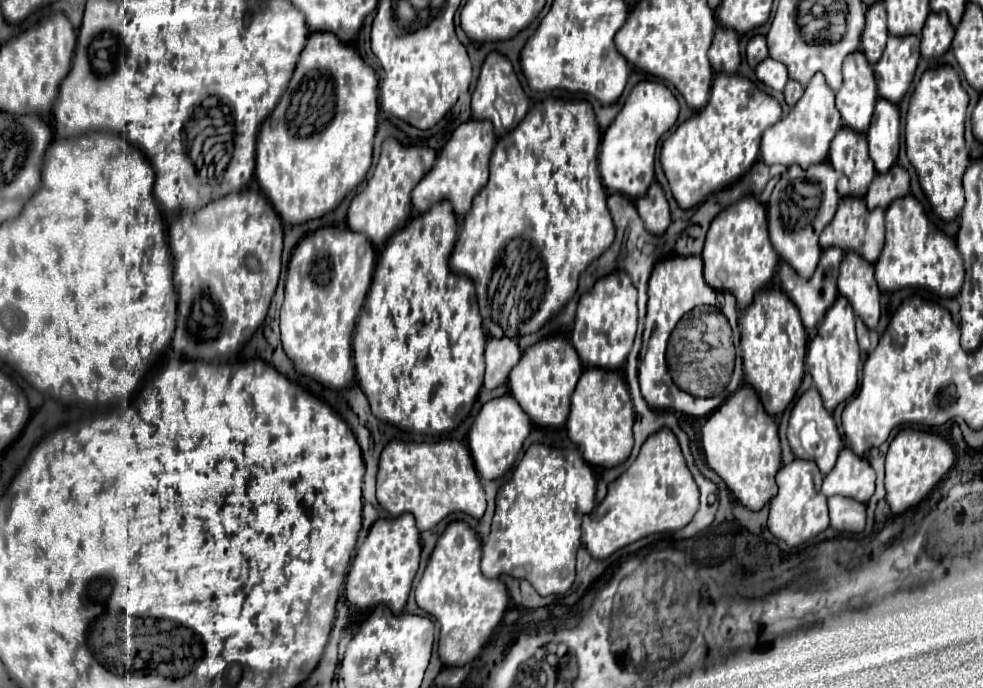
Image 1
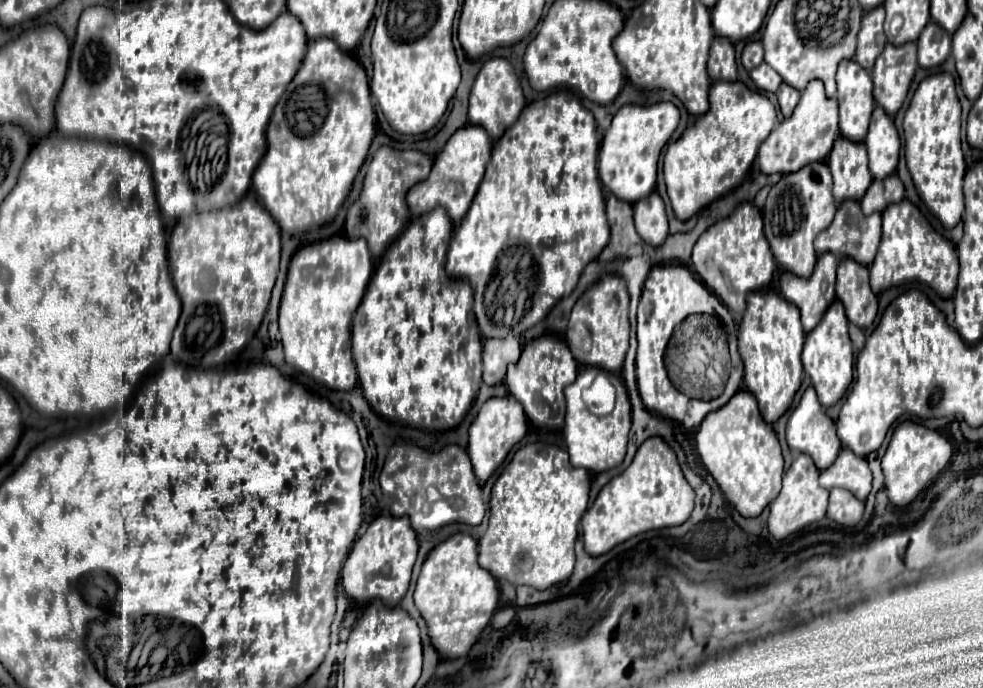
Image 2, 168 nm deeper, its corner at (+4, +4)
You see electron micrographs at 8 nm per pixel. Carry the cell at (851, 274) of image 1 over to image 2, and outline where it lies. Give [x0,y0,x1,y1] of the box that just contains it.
[837,258,877,328]

